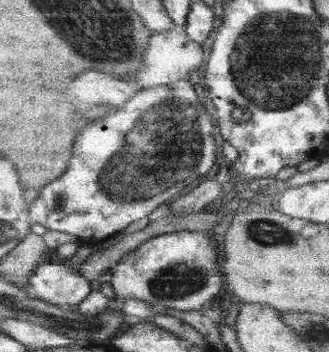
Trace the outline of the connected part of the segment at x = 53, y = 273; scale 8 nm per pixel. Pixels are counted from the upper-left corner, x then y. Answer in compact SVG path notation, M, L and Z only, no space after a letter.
M41 263L26 280L34 287L36 295L60 308L80 305L92 293L91 283L77 268L62 263Z

